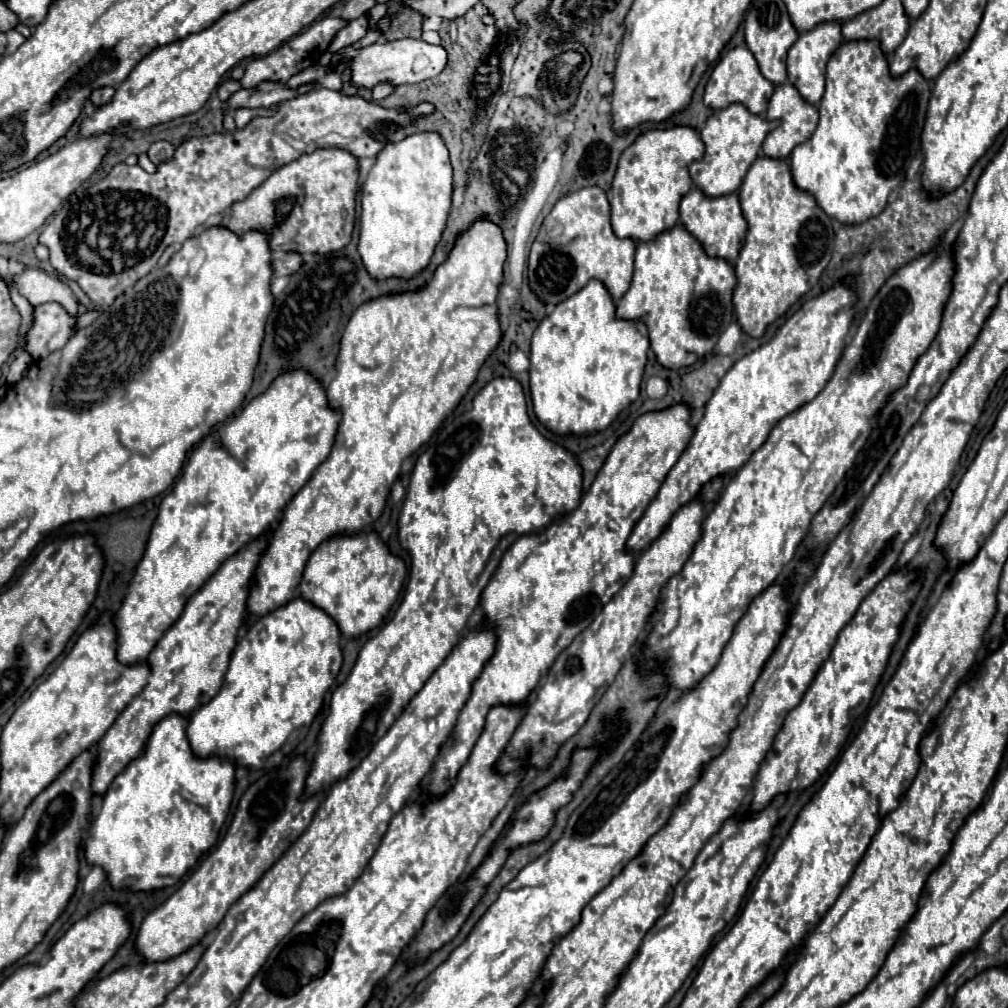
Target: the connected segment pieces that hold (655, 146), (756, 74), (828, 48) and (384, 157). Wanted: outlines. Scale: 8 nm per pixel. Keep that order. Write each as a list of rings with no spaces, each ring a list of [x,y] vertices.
[[[674,125],[668,129],[648,129],[622,151],[612,183],[612,229],[618,237],[650,241],[658,233],[678,223],[678,207],[690,191],[688,165],[704,155],[704,141],[696,127]]]
[[[734,47],[730,51],[726,51],[720,57],[720,61],[716,63],[716,67],[714,67],[714,71],[706,83],[704,103],[710,109],[722,109],[722,107],[728,107],[730,103],[742,103],[752,113],[764,115],[772,93],[774,93],[774,85],[760,73],[752,51],[748,47]]]
[[[826,21],[826,23],[818,23],[814,29],[810,31],[802,31],[798,41],[790,47],[788,51],[788,81],[792,85],[796,85],[796,89],[800,91],[800,95],[816,105],[822,95],[824,95],[824,83],[826,83],[826,63],[830,59],[830,55],[836,51],[836,47],[842,43],[842,29],[838,21]]]
[[[422,131],[414,133],[398,143],[388,143],[376,157],[362,185],[362,217],[360,217],[360,241],[358,253],[362,255],[364,267],[374,279],[388,277],[412,277],[422,271],[434,253],[436,243],[446,225],[446,217],[452,203],[452,165],[448,159],[448,149],[440,133]]]

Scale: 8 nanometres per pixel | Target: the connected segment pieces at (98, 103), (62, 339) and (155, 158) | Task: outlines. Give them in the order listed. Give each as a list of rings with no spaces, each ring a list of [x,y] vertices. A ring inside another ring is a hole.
[[[102,87],[92,93],[90,101],[94,103],[94,107],[102,107],[102,105],[108,105],[108,101],[112,101],[112,97],[114,97],[114,87]]]
[[[58,303],[34,307],[34,323],[26,331],[26,351],[34,361],[60,351],[66,341],[76,333],[78,317],[68,315]]]
[[[158,141],[158,143],[152,143],[152,147],[148,149],[148,157],[154,165],[160,165],[160,163],[166,163],[174,157],[174,145],[170,145],[168,141]]]

